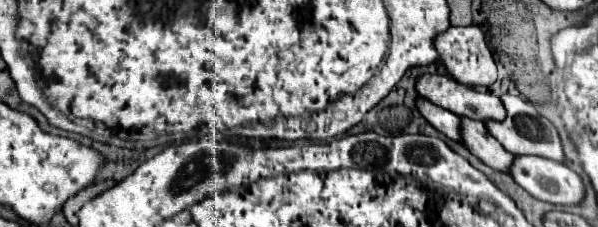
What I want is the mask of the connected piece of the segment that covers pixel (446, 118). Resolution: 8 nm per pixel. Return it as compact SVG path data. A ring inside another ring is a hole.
M419 98L419 112L423 112L423 118L433 128L443 132L447 138L459 142L459 116L457 114L451 114L449 110L443 110L441 106L435 106L433 102L425 98Z

